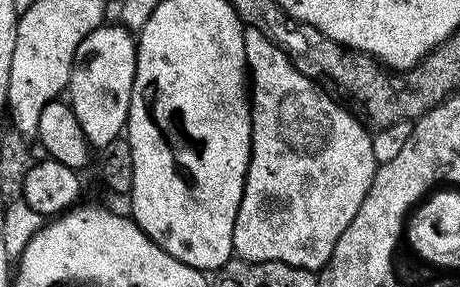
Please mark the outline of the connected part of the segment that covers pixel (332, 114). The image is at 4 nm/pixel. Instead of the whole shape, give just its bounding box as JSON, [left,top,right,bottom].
[234,28,379,271]

